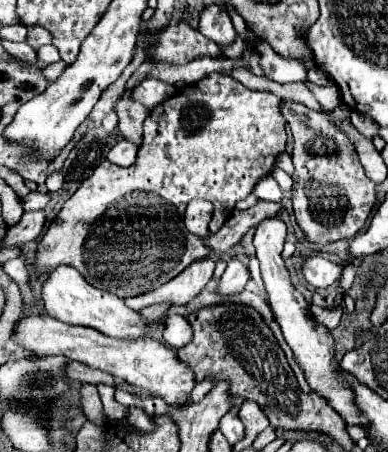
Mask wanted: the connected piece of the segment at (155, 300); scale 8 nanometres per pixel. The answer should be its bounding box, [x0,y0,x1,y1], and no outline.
[125,258,215,310]

